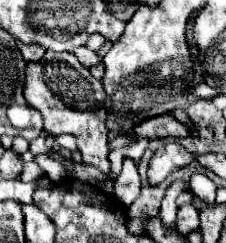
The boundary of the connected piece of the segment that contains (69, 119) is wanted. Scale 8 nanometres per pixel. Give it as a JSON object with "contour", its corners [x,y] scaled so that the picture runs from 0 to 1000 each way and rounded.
{"contour":[[[212,206],[177,255],[124,263],[124,313],[106,346],[115,420],[159,444],[195,486],[195,535],[265,560],[319,551],[345,584],[345,626],[363,634],[363,667],[434,691],[442,708],[487,708],[478,667],[478,527],[469,486],[478,461],[442,444],[460,412],[451,337],[425,329],[389,280],[372,280],[319,214],[230,214]]]}

